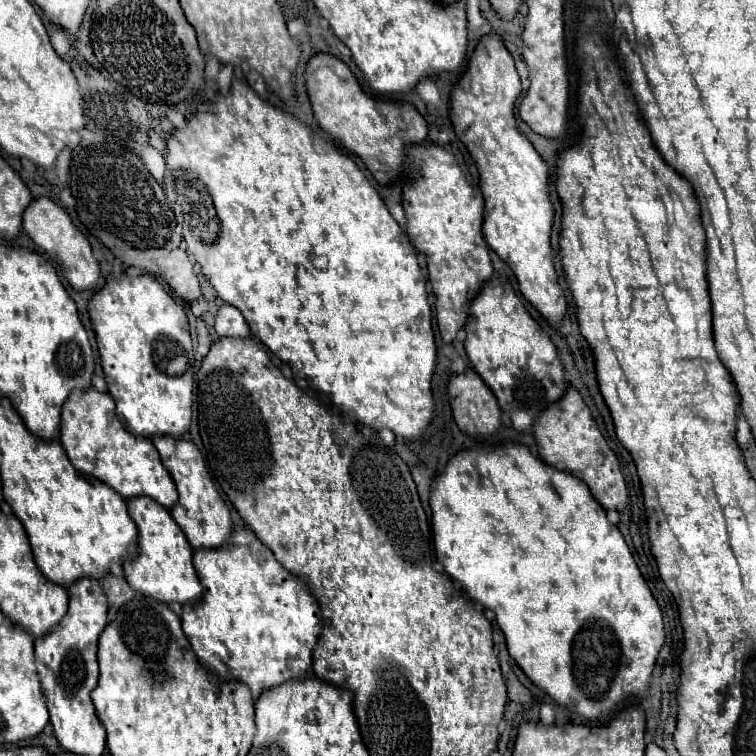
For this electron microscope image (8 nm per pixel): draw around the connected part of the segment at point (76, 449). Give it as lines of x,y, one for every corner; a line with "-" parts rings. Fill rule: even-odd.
90,387
86,391
74,391
68,397
62,407
60,443
76,471
110,485
124,499
144,495
160,503
164,509
172,509
178,503
176,485
170,473
162,467
152,441
138,441
124,429
114,413
114,401
108,393
98,393

